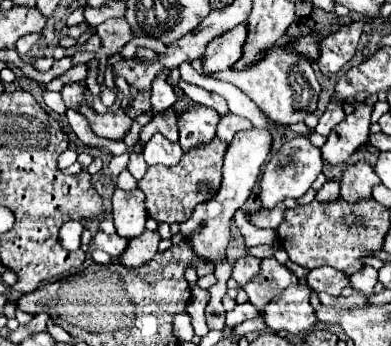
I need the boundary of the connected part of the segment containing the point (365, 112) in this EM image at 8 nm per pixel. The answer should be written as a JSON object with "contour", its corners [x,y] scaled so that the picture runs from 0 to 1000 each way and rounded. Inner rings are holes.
{"contour":[[[941,298],[905,303],[905,327],[885,332],[885,344],[859,361],[859,379],[844,379],[839,408],[824,425],[829,465],[844,477],[885,465],[926,413],[936,413],[951,315],[957,303]]]}

